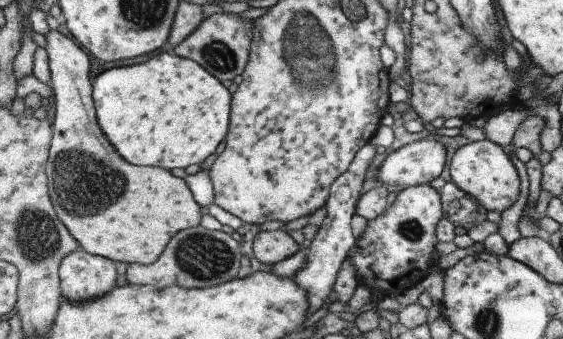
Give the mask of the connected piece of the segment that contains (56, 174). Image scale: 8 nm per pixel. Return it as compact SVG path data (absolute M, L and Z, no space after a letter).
M48 29L44 39L50 74L48 85L52 88L55 108L45 165L48 197L54 213L82 251L113 262L150 265L158 259L177 231L199 225L199 205L184 180L175 177L169 170L154 166L134 167L120 159L120 155L112 149L96 123L86 53L76 45L72 37L63 35L56 29Z

